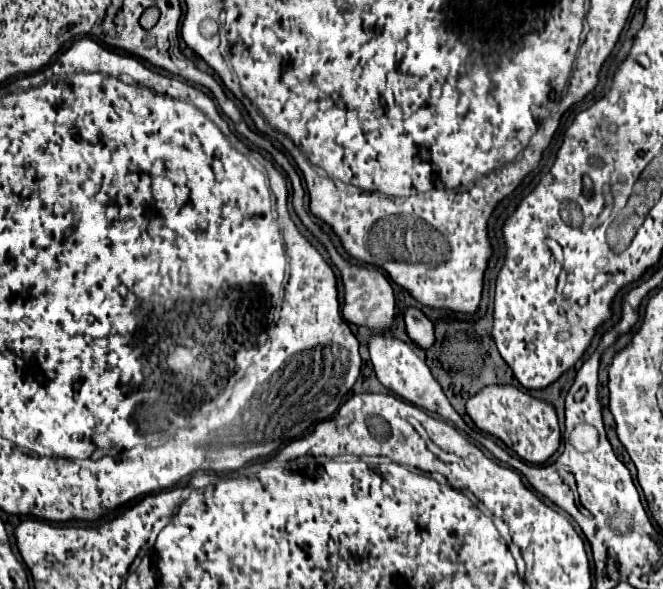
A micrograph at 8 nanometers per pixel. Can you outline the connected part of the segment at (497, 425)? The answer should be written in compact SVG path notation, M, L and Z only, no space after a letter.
M488 386L468 400L466 410L482 432L500 438L510 450L530 464L544 464L560 446L562 434L554 408L514 386Z

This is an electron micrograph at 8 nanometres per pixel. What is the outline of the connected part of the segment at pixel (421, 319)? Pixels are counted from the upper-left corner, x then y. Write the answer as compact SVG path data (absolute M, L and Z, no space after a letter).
M408 308L406 314L404 314L404 320L406 320L406 332L410 336L410 340L422 348L422 350L428 350L434 346L436 338L434 338L434 326L432 322L416 308Z

